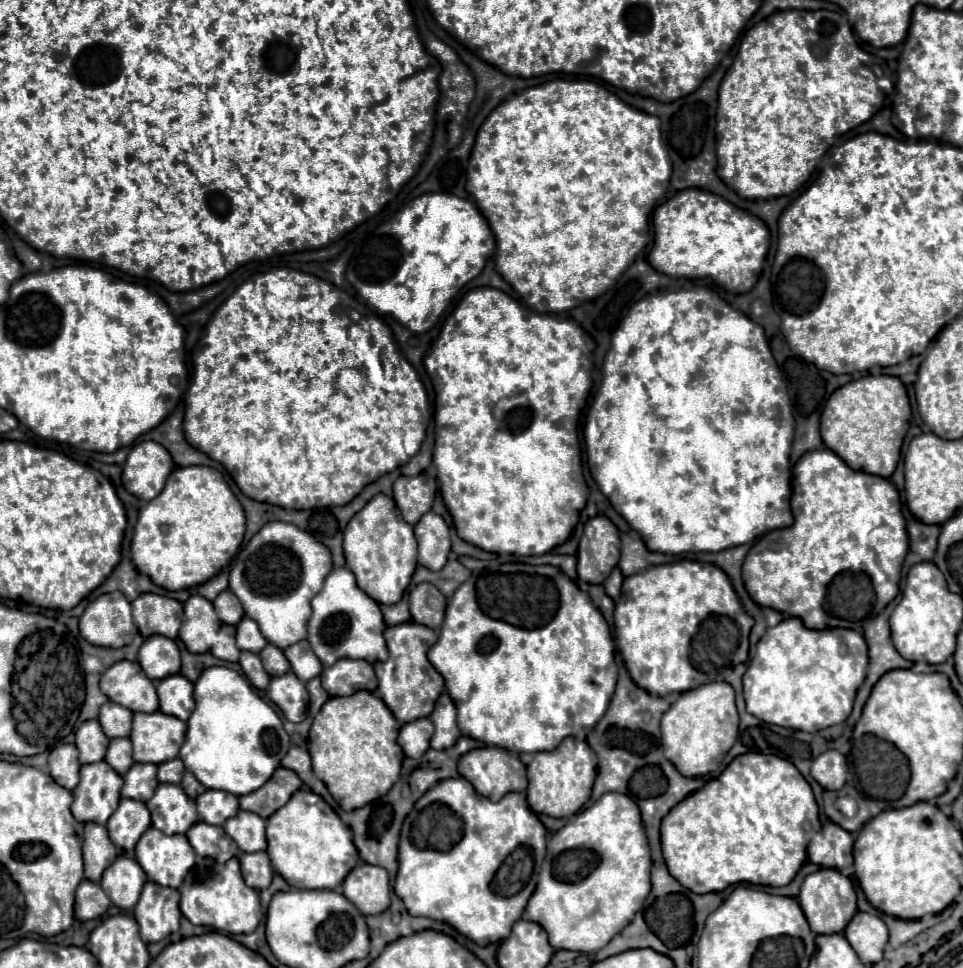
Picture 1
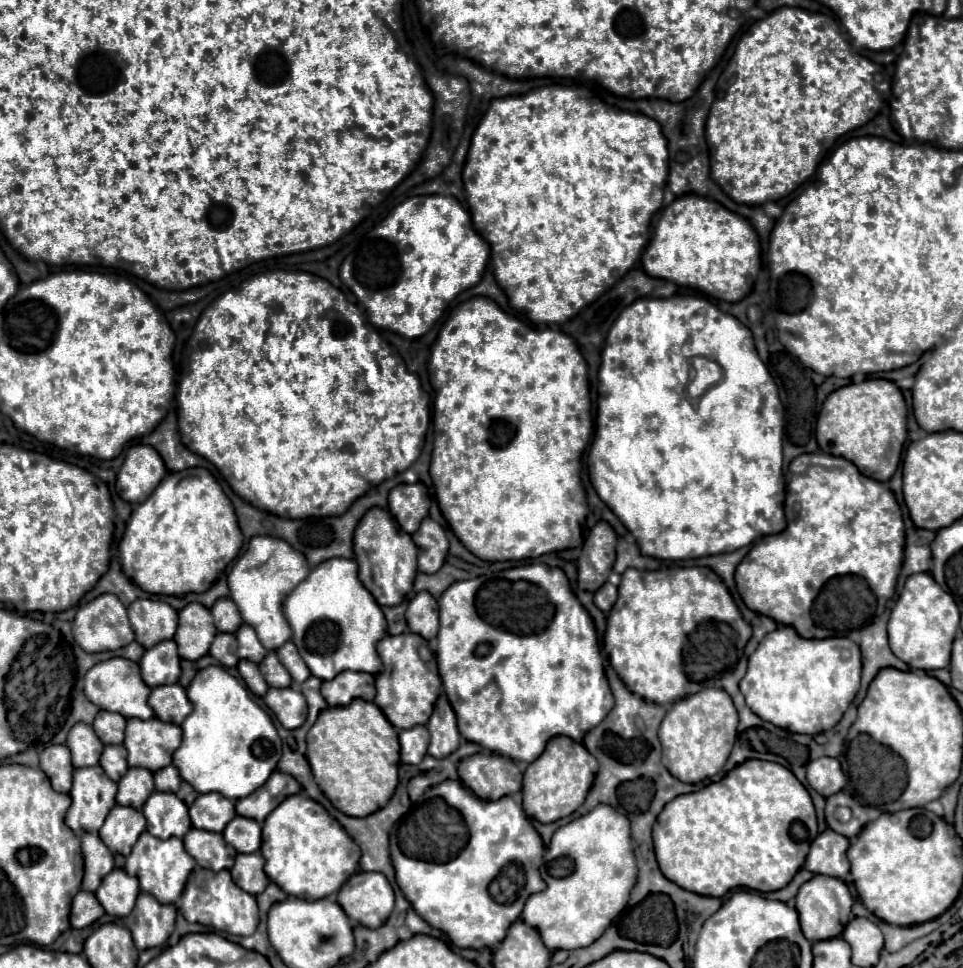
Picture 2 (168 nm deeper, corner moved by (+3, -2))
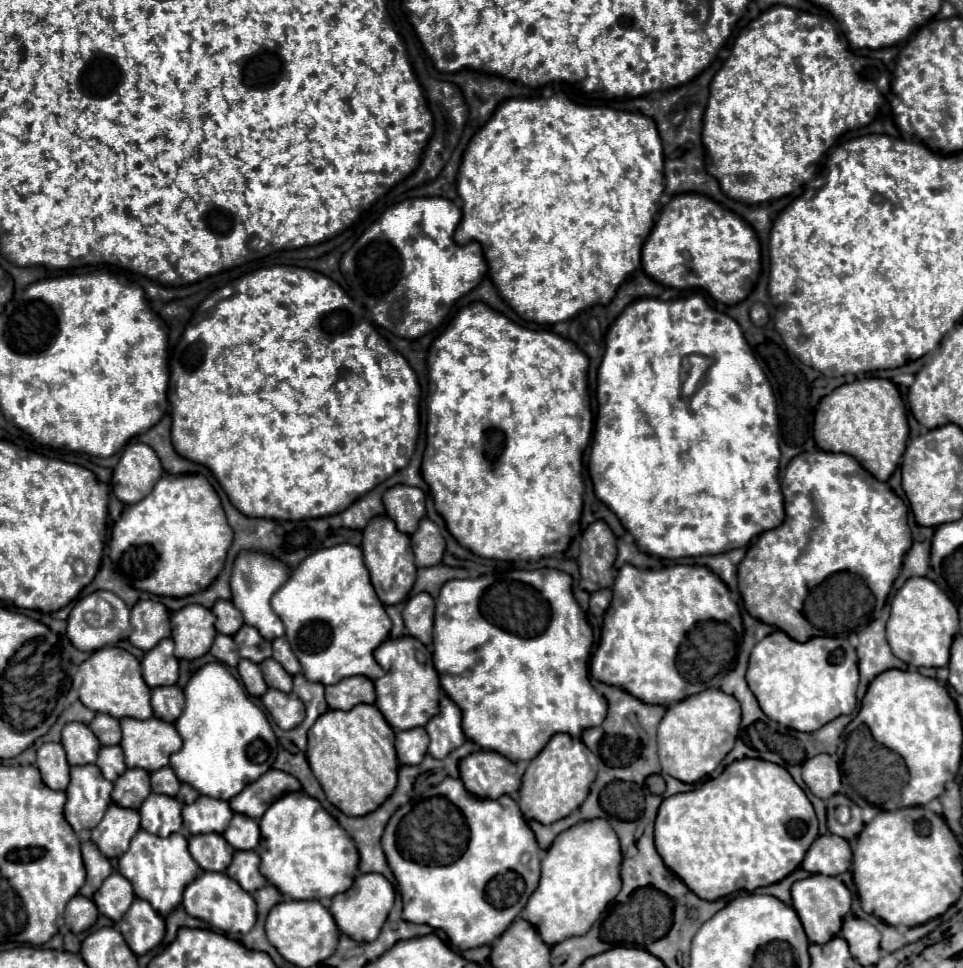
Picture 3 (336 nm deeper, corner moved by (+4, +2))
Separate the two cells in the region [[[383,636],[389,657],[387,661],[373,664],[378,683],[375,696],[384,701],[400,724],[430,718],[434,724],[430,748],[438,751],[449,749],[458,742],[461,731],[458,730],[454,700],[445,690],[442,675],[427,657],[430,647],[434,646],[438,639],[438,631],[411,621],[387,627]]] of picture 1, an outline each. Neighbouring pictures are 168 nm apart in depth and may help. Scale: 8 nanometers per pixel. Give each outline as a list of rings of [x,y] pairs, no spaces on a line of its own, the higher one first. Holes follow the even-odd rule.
[[[411,621],[387,627],[383,636],[389,657],[387,661],[373,664],[378,683],[375,696],[384,701],[400,724],[429,718],[438,697],[445,690],[442,675],[427,657],[430,647],[438,639],[438,631]]]
[[[443,690],[435,703],[433,713],[429,715],[434,724],[434,734],[430,739],[430,748],[438,751],[449,749],[458,742],[461,731],[457,725],[457,709],[447,690]]]

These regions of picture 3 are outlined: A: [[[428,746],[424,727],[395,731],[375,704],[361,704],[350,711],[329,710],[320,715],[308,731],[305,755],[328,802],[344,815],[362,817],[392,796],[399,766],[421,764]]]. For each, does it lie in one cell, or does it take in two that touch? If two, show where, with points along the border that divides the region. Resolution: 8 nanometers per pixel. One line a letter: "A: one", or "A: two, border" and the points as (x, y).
A: two, border (396, 731), (393, 744), (399, 765)

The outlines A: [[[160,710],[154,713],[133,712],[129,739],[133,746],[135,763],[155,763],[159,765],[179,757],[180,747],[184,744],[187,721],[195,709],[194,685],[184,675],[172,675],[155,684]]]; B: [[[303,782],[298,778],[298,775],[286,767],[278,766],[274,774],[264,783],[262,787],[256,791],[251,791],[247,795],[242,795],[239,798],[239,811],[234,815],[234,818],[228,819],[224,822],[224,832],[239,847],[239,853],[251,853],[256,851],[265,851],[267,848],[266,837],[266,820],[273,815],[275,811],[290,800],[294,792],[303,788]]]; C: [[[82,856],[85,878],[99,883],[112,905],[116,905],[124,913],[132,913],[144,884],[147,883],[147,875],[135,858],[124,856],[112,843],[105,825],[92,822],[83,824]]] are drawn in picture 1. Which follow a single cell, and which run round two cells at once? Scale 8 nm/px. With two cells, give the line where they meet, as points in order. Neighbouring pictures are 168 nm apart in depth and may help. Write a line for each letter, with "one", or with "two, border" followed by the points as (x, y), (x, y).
A: two, border (160, 710), (177, 716), (186, 722)
B: two, border (239, 810), (249, 810), (259, 814), (265, 820)
C: two, border (121, 852), (103, 871), (99, 884)

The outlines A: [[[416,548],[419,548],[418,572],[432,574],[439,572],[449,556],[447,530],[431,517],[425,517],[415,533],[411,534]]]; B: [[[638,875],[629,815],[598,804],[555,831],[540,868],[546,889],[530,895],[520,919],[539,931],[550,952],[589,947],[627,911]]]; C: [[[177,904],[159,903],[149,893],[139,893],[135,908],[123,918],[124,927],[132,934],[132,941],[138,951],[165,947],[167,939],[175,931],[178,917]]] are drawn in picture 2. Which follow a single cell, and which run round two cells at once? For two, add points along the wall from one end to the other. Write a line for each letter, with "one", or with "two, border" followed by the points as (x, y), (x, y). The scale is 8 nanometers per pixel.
A: one
B: one
C: one

